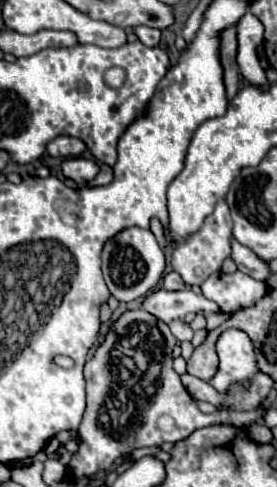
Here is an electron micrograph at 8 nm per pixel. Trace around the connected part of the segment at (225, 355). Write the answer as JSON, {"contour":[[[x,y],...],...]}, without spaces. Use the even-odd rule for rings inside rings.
{"contour":[[[226,329],[216,341],[218,371],[208,381],[218,393],[228,393],[234,383],[250,385],[250,379],[258,373],[256,353],[252,339],[240,329]]]}

